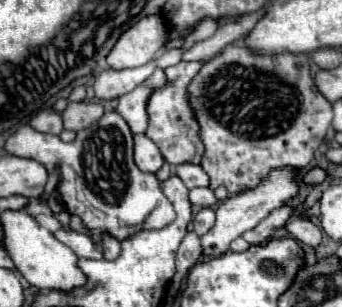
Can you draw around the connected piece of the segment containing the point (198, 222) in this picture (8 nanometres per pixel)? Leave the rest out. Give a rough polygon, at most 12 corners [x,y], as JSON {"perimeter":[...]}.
{"perimeter":[[215,209],[194,216],[194,232],[204,236],[215,223]]}

